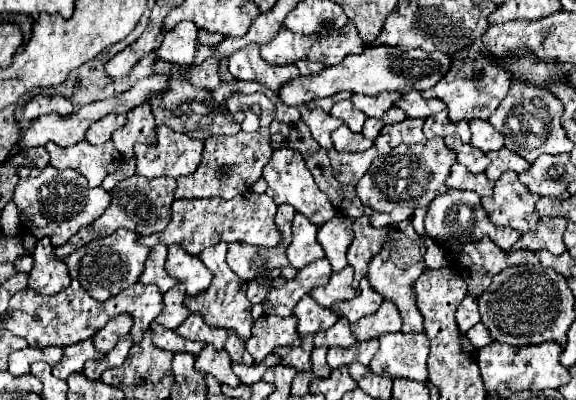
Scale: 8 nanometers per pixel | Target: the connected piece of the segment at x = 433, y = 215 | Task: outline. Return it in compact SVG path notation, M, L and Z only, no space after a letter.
M454 188L448 190L446 194L436 196L430 202L428 212L426 212L426 220L424 220L424 228L448 252L452 252L456 246L482 240L484 236L488 236L498 248L510 250L512 244L520 238L520 232L516 232L512 228L504 228L504 226L494 226L488 220L488 214L480 204L480 196L476 196L474 192L468 192L468 190L454 190Z

